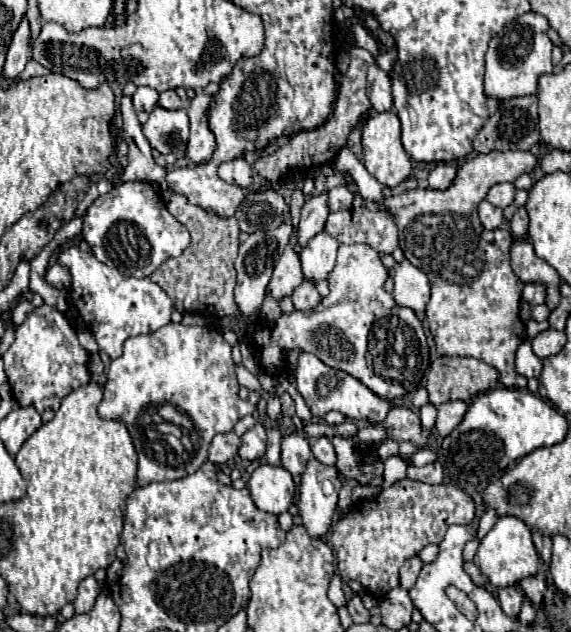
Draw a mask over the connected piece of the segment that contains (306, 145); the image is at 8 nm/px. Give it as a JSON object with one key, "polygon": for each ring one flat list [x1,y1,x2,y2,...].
{"polygon":[[358,46,350,48,350,66,346,74,340,74,338,78,338,90,336,90,336,102,334,102,334,110,328,116,328,120,314,128,314,130,302,130,296,136,290,138,290,142,282,148,278,148,274,154,270,156,258,156,254,162,254,172,260,174,264,180,268,182,278,182,282,176,286,176,288,170,310,170,310,168,320,168,328,162,332,162,332,158,340,152,340,148,344,148,350,130,358,124,358,120,364,120,370,110,372,104,366,96,366,70,368,66,374,62,374,56]]}

